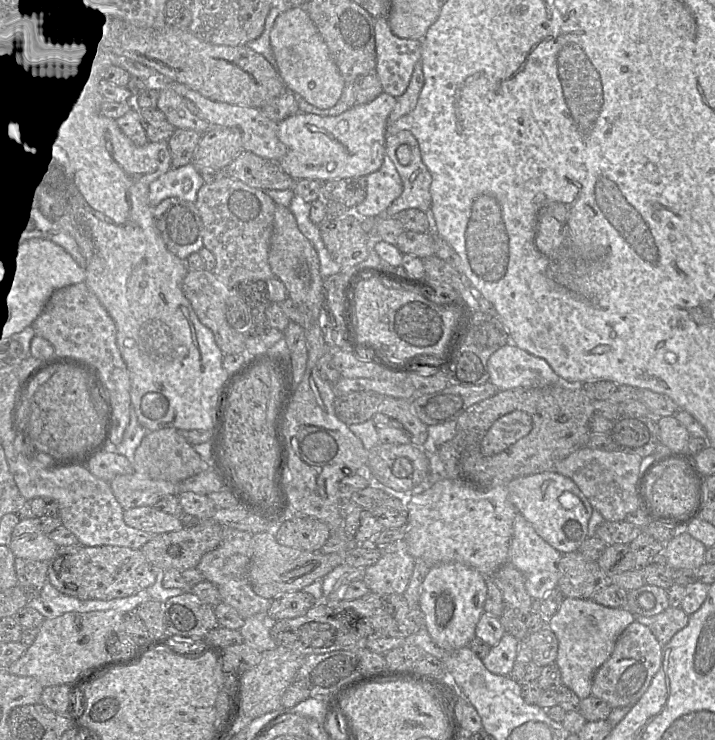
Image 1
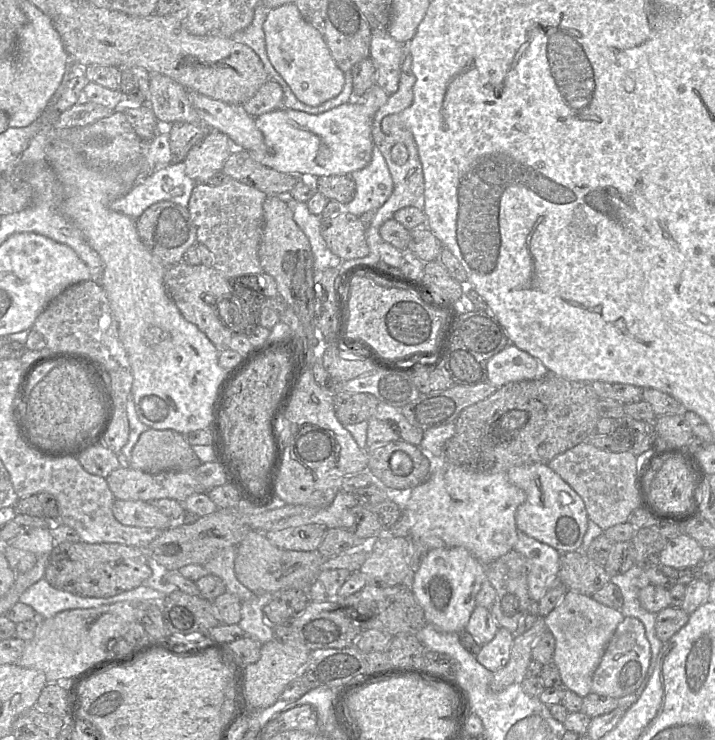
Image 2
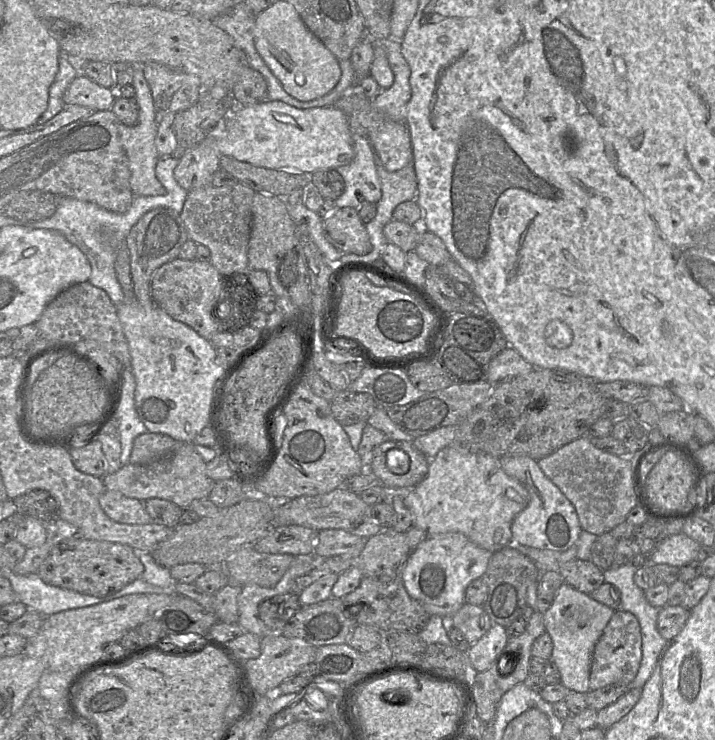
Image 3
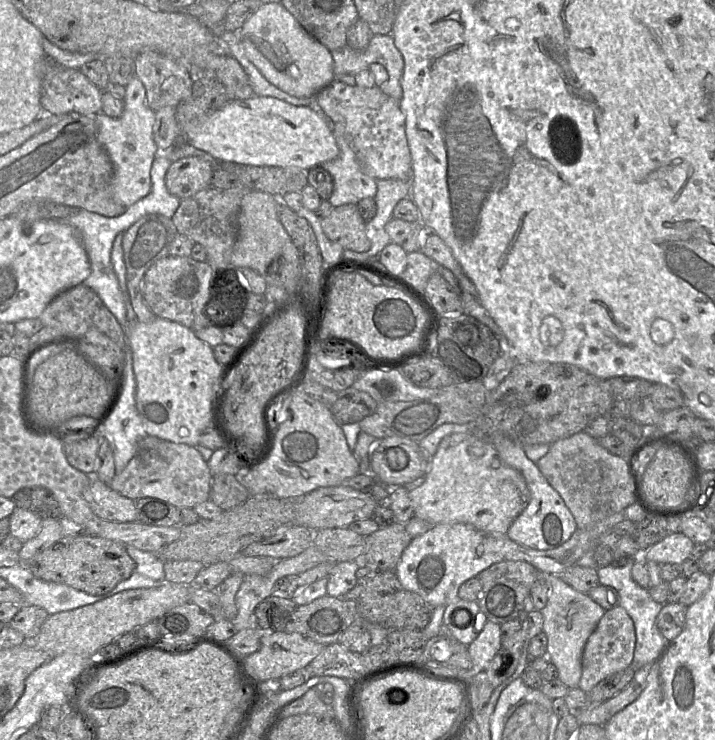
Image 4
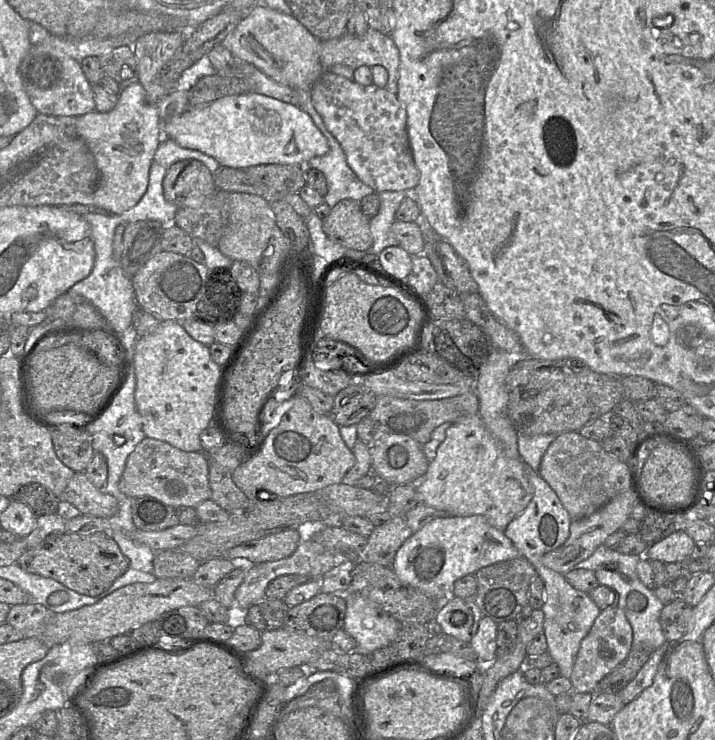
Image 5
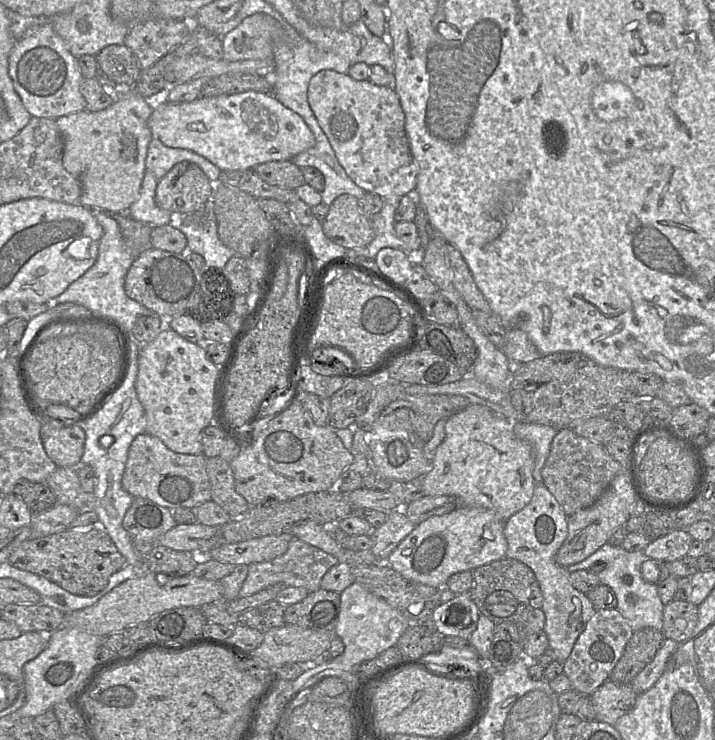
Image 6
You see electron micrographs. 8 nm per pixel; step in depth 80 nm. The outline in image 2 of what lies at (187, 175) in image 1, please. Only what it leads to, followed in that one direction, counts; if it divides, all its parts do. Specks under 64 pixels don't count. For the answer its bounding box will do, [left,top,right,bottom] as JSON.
[111,162,197,220]

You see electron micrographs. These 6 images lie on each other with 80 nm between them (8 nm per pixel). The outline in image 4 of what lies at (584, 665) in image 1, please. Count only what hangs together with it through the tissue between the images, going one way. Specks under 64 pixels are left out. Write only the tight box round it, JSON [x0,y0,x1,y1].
[540,575,605,689]

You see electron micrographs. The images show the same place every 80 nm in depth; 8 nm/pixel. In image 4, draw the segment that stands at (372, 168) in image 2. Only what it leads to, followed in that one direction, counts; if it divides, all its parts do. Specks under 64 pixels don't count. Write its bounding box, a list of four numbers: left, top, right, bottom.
[319,125,377,207]

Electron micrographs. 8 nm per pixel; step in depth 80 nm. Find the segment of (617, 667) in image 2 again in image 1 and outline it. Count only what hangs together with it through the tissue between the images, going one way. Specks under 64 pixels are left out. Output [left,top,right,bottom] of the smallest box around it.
[591,621,663,709]

